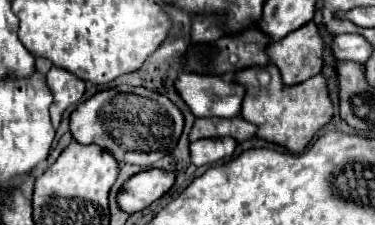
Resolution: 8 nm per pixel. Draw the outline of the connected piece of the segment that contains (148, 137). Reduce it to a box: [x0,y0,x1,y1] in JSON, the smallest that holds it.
[70,86,182,166]

